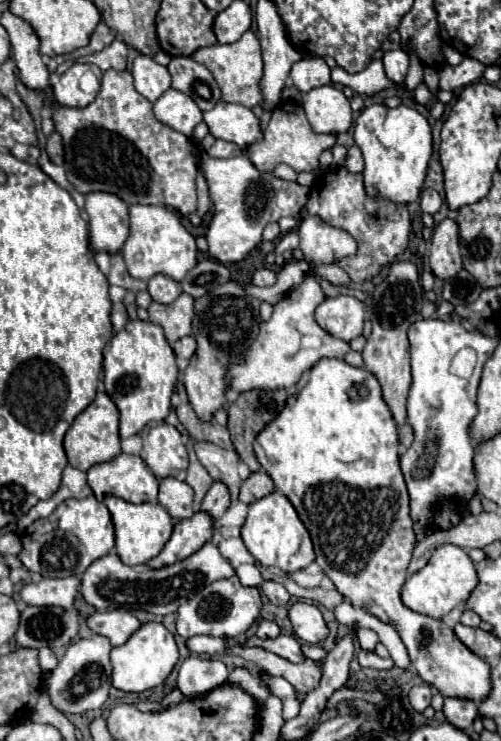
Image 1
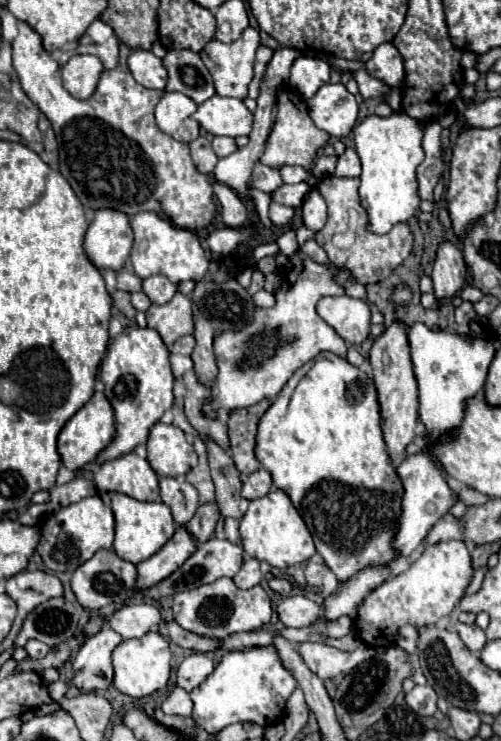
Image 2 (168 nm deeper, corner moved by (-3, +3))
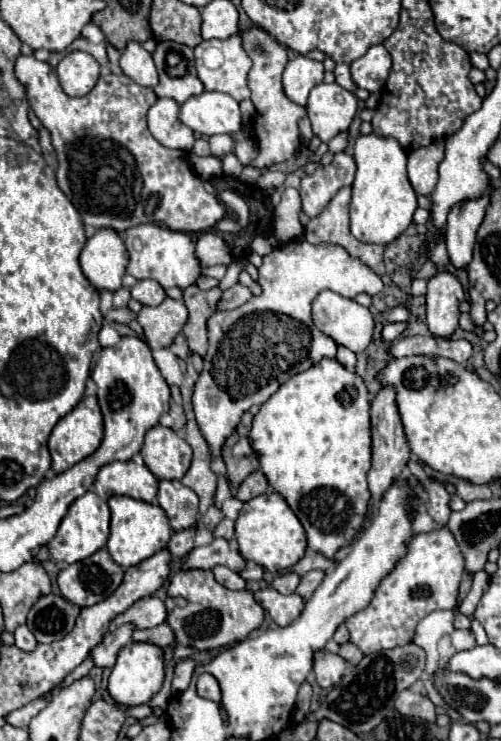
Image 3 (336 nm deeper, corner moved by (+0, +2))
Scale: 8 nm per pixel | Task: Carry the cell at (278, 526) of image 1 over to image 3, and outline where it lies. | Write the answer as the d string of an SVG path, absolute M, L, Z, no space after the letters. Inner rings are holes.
M275 491L263 493L243 503L235 523L235 537L239 543L239 553L243 553L247 561L255 561L271 573L283 573L293 567L303 557L307 547L307 535L301 521L291 511L287 501Z

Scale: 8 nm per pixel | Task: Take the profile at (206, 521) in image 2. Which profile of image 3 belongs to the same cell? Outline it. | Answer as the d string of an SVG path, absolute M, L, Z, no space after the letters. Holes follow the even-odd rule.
M185 529L185 531L171 535L171 541L167 543L167 551L171 553L171 559L175 559L175 561L185 559L185 555L195 547L193 535L195 535L193 529Z

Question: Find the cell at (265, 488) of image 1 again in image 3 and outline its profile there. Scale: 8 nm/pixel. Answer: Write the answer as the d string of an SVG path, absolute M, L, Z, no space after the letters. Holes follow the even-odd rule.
M255 471L255 473L251 473L251 475L239 485L235 497L237 497L239 501L249 501L249 499L253 499L253 497L257 497L257 495L263 495L267 489L269 489L269 485L267 485L265 475L263 475L261 471Z

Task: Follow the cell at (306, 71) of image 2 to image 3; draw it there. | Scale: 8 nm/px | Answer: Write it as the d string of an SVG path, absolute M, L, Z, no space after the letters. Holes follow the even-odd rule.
M297 55L283 71L283 93L297 105L305 105L309 91L323 81L323 63Z

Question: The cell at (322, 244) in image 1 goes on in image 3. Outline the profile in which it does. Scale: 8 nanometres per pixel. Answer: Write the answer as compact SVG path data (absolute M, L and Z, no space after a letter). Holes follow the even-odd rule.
M335 153L331 165L317 165L317 169L311 175L305 175L301 179L301 201L303 211L309 217L319 215L325 205L335 197L335 193L351 185L355 179L355 161L347 153Z

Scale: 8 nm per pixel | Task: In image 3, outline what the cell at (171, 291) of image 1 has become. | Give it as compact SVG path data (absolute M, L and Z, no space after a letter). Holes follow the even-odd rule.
M145 279L135 283L135 287L131 289L131 297L137 299L141 305L159 305L165 299L165 291L157 281Z

